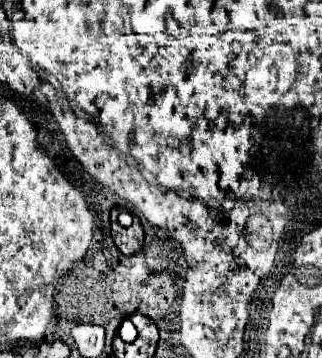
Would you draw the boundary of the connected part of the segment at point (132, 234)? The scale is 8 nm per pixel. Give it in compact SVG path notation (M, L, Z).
M120 207L112 209L110 217L112 217L112 239L116 243L116 247L124 253L124 255L136 255L142 249L144 243L144 231L140 221L134 217L134 223L130 227L122 227L118 223L118 215L120 215Z

